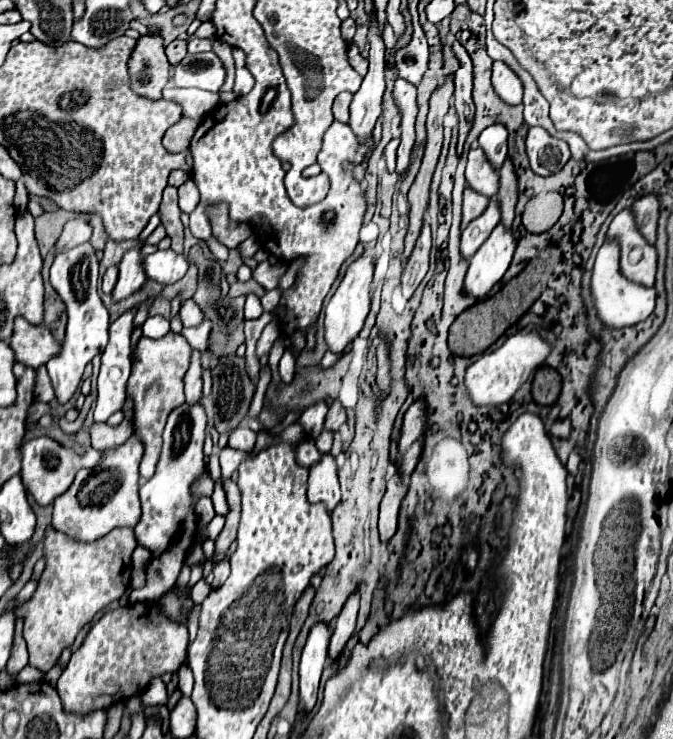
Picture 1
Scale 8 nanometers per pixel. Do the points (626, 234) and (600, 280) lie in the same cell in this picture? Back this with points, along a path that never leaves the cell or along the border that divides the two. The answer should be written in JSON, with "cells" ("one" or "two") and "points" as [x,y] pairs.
{"cells":"two","points":[[606,240],[616,239],[618,245],[620,245],[619,264],[621,274],[627,280],[636,282],[637,284],[645,285],[646,287],[653,287]]}

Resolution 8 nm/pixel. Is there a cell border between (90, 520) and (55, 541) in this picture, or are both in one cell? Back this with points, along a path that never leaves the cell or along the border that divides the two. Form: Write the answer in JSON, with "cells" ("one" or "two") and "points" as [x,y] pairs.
{"cells":"two","points":[[51,525],[56,528],[56,531],[65,533],[71,540],[77,542],[95,542],[95,540],[102,538],[117,527],[134,529]]}

